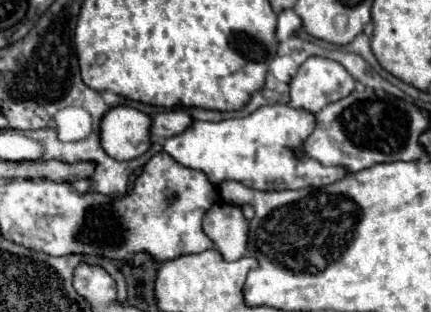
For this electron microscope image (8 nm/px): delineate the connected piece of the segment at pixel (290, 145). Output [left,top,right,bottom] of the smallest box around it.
[165,105,349,191]

